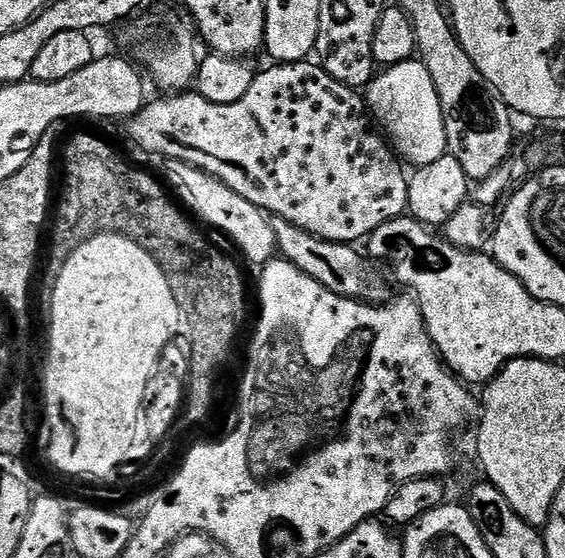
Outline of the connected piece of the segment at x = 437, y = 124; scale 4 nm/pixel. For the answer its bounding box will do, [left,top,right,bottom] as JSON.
[366,61,448,168]

